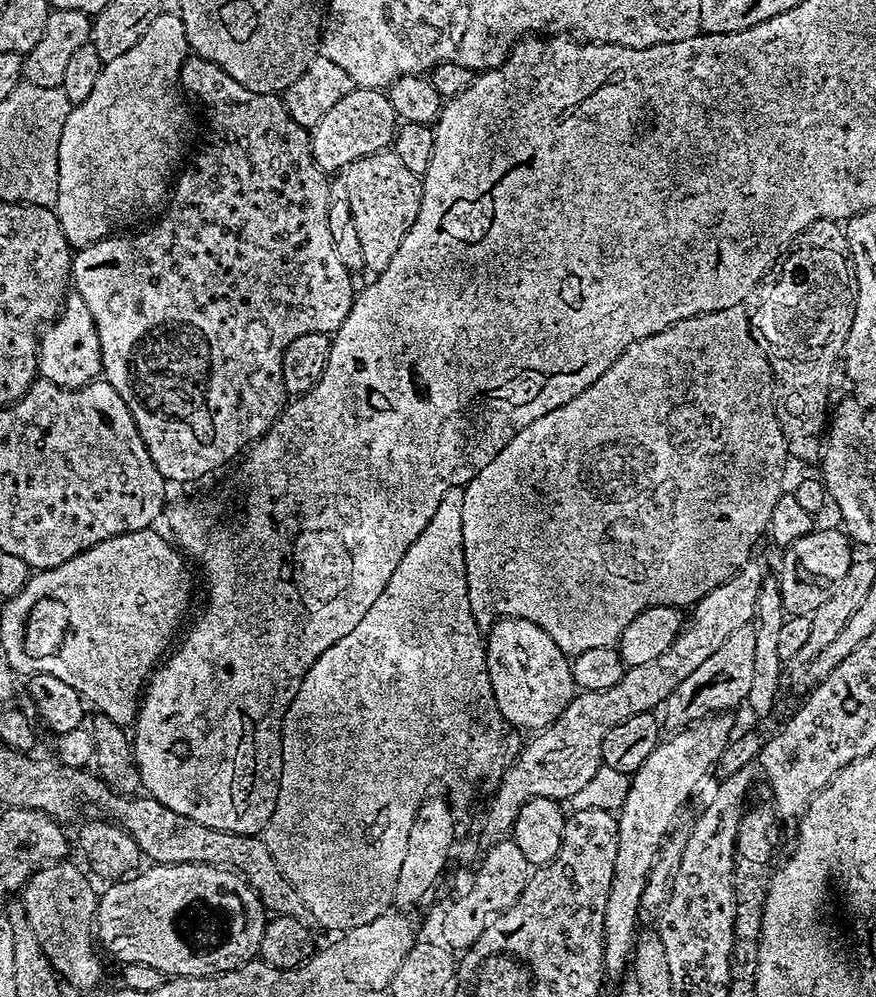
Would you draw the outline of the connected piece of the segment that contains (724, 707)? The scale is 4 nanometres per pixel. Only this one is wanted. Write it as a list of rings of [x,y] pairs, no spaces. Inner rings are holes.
[[[752,624],[742,626],[686,678],[686,682],[678,682],[668,699],[662,705],[663,723],[669,729],[681,730],[696,721],[704,720],[717,714],[728,714],[739,704],[743,705],[750,694],[750,686],[754,679],[754,646],[756,645],[756,629]]]

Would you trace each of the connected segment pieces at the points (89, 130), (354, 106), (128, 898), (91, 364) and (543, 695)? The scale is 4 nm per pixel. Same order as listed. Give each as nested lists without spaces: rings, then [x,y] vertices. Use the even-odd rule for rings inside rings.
[[[161,14],[157,16],[156,21],[150,26],[150,30],[146,30],[146,34],[134,47],[126,50],[126,54],[122,54],[122,58],[114,58],[101,67],[98,82],[94,84],[94,90],[90,90],[90,98],[86,98],[86,102],[75,105],[72,113],[66,118],[66,126],[62,126],[62,138],[58,142],[58,202],[54,211],[62,226],[62,234],[68,239],[73,249],[86,248],[121,230],[131,229],[136,226],[131,226],[131,224],[136,224],[139,220],[149,219],[148,221],[151,221],[163,213],[170,199],[174,181],[185,163],[184,143],[188,140],[188,108],[184,105],[183,98],[180,97],[180,88],[182,89],[182,69],[189,52],[186,30],[179,15]]]
[[[353,87],[352,92],[322,118],[322,122],[310,129],[312,157],[323,172],[336,174],[355,160],[385,151],[395,140],[397,131],[398,117],[387,95],[379,88]]]
[[[190,862],[189,864],[158,864],[153,863],[127,878],[117,879],[116,884],[109,886],[105,892],[99,893],[96,901],[96,919],[94,921],[94,936],[98,941],[99,947],[105,953],[109,952],[120,966],[125,964],[141,964],[142,966],[154,966],[156,970],[164,973],[165,977],[174,976],[217,976],[230,970],[238,970],[238,966],[249,964],[250,961],[260,956],[260,943],[262,934],[266,930],[270,919],[260,896],[248,884],[248,879],[241,873],[228,866],[218,864],[199,864]]]
[[[75,294],[64,301],[60,315],[41,331],[39,337],[38,372],[43,379],[60,388],[71,390],[85,388],[93,380],[101,379],[102,350],[98,342],[98,330],[94,326],[94,318],[90,310],[86,310],[86,302]]]
[[[505,616],[496,620],[487,629],[484,653],[496,705],[501,717],[511,727],[513,724],[516,728],[532,728],[531,730],[546,728],[557,720],[562,714],[562,710],[566,710],[568,703],[576,697],[578,689],[572,677],[569,657],[564,657],[565,649],[560,648],[558,642],[554,642],[554,638],[550,638],[550,634],[546,634],[546,630],[542,630],[542,626],[538,626],[526,618]]]

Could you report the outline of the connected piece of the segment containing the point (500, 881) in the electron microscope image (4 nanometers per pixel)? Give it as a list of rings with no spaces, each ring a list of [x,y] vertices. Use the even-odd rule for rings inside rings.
[[[505,838],[491,845],[485,852],[488,853],[485,854],[484,861],[472,880],[472,889],[465,896],[458,897],[444,912],[442,940],[456,950],[467,950],[490,921],[516,903],[516,899],[528,885],[530,865],[526,854],[518,850],[515,840]]]

